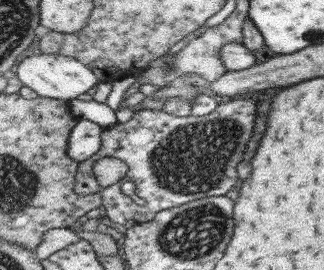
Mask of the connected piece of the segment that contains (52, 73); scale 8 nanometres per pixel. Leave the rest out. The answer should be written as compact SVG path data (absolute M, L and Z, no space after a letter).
M46 54L31 55L20 61L17 66L17 76L19 80L28 88L32 89L38 96L60 99L63 101L73 101L86 94L90 88L94 88L100 78L94 74L92 67L70 55Z

